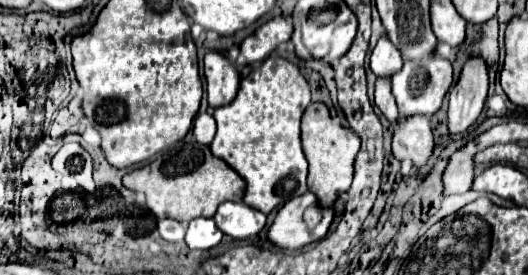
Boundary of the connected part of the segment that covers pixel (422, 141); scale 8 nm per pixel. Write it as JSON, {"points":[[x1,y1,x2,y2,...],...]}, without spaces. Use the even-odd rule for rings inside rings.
{"points":[[414,114,410,118,398,118,392,138,392,152,398,160,412,160,414,166,424,166,432,156,434,138,430,130,430,122,426,116]]}

